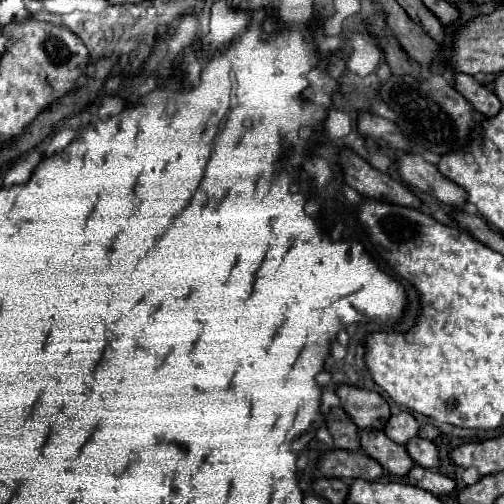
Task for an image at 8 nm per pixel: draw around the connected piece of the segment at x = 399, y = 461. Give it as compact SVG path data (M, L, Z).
M363 429L361 431L361 449L369 457L379 461L391 475L405 477L413 467L413 461L407 455L407 449L403 445L397 445L395 441L391 441L383 431Z

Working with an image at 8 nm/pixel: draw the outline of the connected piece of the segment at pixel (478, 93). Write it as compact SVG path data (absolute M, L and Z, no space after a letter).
M457 73L455 75L455 89L469 101L473 103L473 107L477 111L481 111L485 117L495 117L503 105L499 101L499 97L485 85L481 85L475 77L465 75L465 73Z

